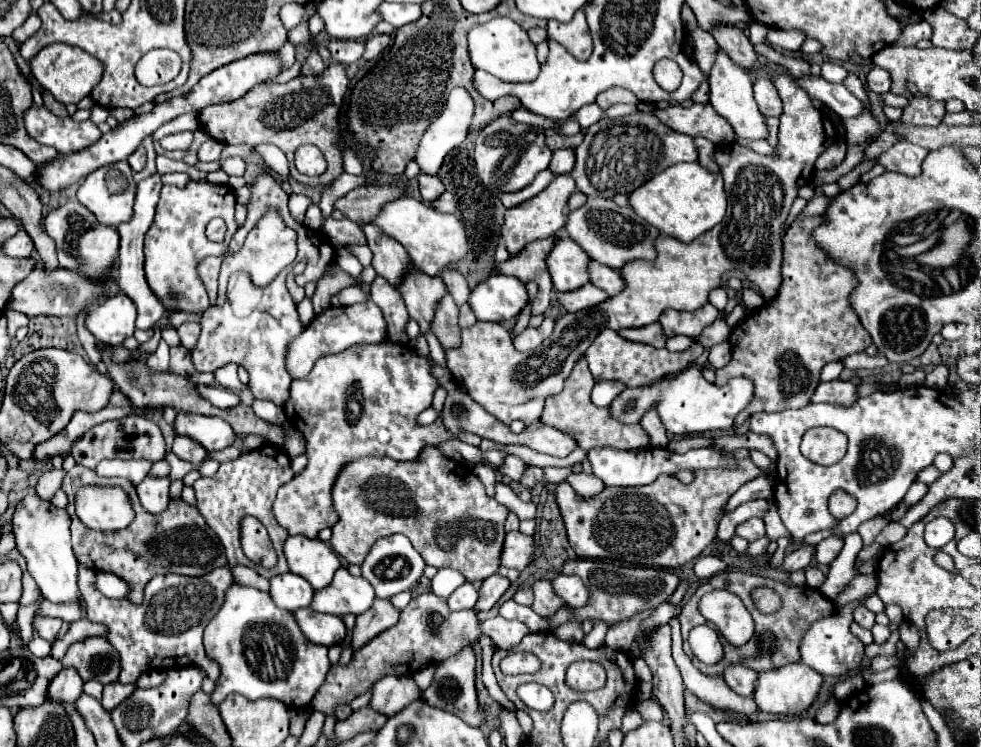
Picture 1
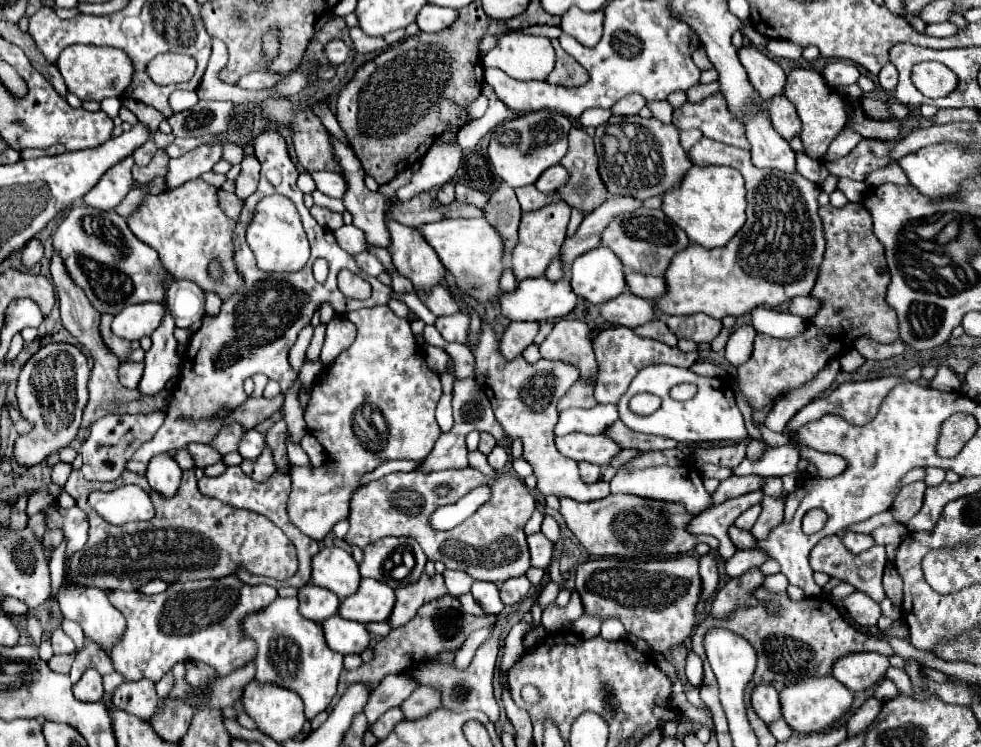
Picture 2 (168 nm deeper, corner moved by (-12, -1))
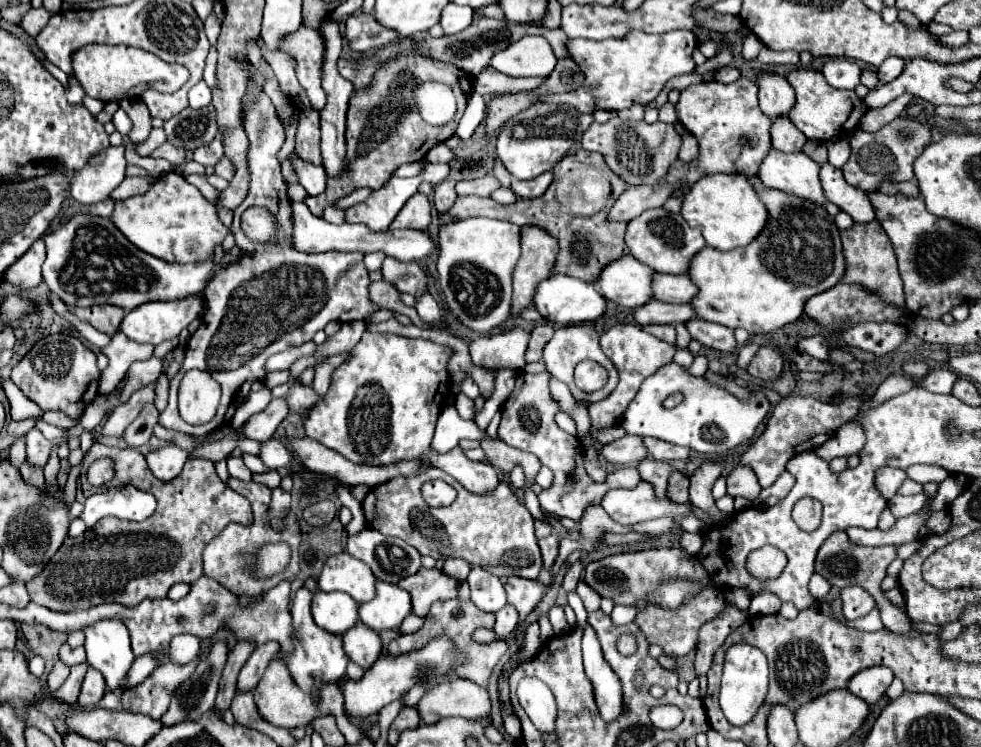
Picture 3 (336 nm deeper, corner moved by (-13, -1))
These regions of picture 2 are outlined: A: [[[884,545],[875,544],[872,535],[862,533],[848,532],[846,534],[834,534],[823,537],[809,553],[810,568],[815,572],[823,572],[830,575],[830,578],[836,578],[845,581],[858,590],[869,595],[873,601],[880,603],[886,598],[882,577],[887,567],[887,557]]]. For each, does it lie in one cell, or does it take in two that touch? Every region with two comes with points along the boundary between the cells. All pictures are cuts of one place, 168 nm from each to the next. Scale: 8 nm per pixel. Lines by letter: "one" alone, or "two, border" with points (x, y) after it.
A: two, border (841, 535), (841, 543), (853, 554), (857, 554), (874, 544)

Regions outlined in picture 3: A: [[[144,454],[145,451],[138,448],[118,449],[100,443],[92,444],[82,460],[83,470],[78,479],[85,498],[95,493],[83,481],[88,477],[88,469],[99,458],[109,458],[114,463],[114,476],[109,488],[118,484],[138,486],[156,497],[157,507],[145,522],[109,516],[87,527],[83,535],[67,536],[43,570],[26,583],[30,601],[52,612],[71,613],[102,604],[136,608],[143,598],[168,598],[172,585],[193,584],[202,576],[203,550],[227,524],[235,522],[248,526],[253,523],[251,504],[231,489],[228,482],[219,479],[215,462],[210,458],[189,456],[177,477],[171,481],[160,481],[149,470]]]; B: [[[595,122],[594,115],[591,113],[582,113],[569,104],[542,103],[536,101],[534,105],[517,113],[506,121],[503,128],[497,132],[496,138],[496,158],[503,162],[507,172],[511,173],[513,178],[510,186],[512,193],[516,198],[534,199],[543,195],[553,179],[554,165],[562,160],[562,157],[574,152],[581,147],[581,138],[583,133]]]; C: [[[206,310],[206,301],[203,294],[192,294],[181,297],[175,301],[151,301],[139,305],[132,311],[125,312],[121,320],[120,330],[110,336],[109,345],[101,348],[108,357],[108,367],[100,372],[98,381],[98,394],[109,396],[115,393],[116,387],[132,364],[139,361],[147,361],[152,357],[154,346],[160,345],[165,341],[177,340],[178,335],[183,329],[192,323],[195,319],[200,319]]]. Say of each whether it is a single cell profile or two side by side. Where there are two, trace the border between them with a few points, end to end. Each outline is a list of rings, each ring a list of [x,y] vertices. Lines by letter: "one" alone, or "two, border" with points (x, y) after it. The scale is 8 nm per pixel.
A: one
B: two, border (551, 172), (545, 171), (533, 179), (517, 179), (515, 177), (513, 179)
C: two, border (120, 329), (128, 338), (136, 342), (147, 342), (152, 347)

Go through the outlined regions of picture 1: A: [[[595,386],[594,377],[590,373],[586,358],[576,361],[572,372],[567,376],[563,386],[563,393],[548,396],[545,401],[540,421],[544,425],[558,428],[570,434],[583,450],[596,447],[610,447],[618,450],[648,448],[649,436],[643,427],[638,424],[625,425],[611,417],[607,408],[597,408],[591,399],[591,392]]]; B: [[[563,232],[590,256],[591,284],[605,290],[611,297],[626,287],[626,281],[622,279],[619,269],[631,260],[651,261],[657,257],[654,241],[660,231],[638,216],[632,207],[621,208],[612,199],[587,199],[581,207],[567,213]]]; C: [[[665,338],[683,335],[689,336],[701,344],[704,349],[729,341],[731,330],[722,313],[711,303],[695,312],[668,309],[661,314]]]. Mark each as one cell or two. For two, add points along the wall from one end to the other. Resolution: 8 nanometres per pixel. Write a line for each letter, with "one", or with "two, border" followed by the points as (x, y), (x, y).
A: one
B: two, border (591, 261), (595, 260), (618, 270)
C: two, border (722, 316), (718, 316), (695, 339)

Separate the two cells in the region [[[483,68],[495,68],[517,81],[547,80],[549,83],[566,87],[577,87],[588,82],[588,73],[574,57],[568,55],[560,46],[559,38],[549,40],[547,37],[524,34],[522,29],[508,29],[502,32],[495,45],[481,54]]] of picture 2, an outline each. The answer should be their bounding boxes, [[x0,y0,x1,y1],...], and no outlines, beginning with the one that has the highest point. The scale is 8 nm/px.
[[481,29,555,81],[547,38,589,87]]

